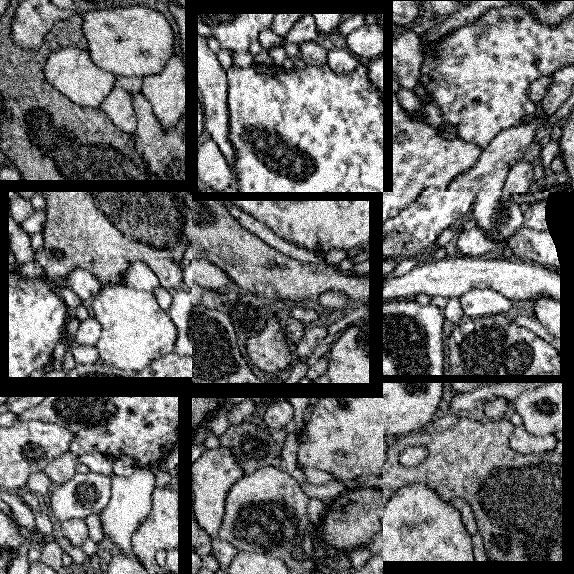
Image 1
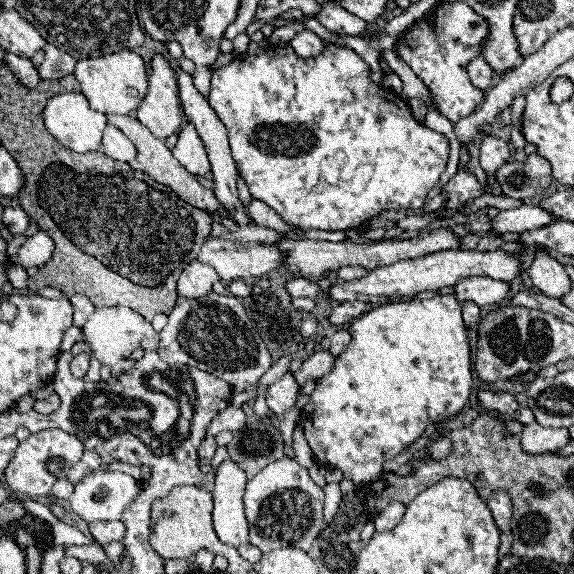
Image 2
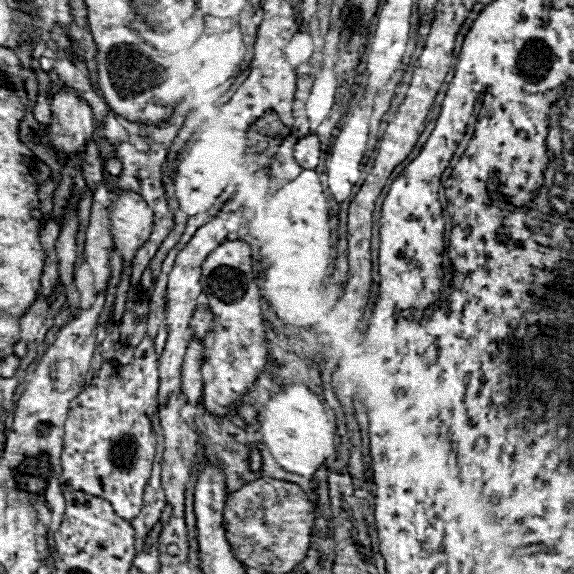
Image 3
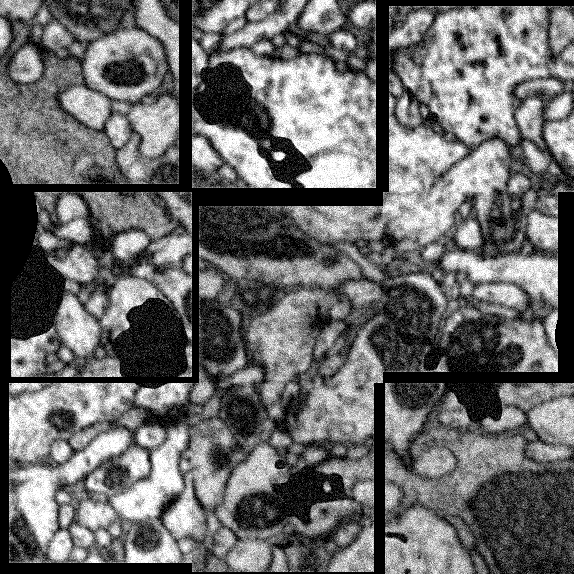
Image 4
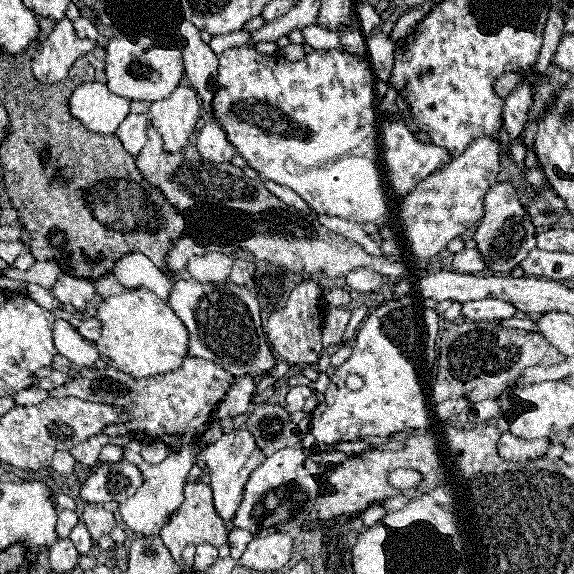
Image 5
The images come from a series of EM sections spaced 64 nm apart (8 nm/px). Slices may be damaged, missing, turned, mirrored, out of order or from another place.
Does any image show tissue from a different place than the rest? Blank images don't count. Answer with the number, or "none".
3

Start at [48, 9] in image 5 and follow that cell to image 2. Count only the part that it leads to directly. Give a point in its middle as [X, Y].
[14, 33]

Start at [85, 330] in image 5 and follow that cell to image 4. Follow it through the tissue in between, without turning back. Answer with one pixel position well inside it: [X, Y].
[99, 303]

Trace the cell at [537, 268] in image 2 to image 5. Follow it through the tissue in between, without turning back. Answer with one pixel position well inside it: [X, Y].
[560, 329]

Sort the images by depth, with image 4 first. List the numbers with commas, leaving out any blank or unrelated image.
4, 5, 1, 2

